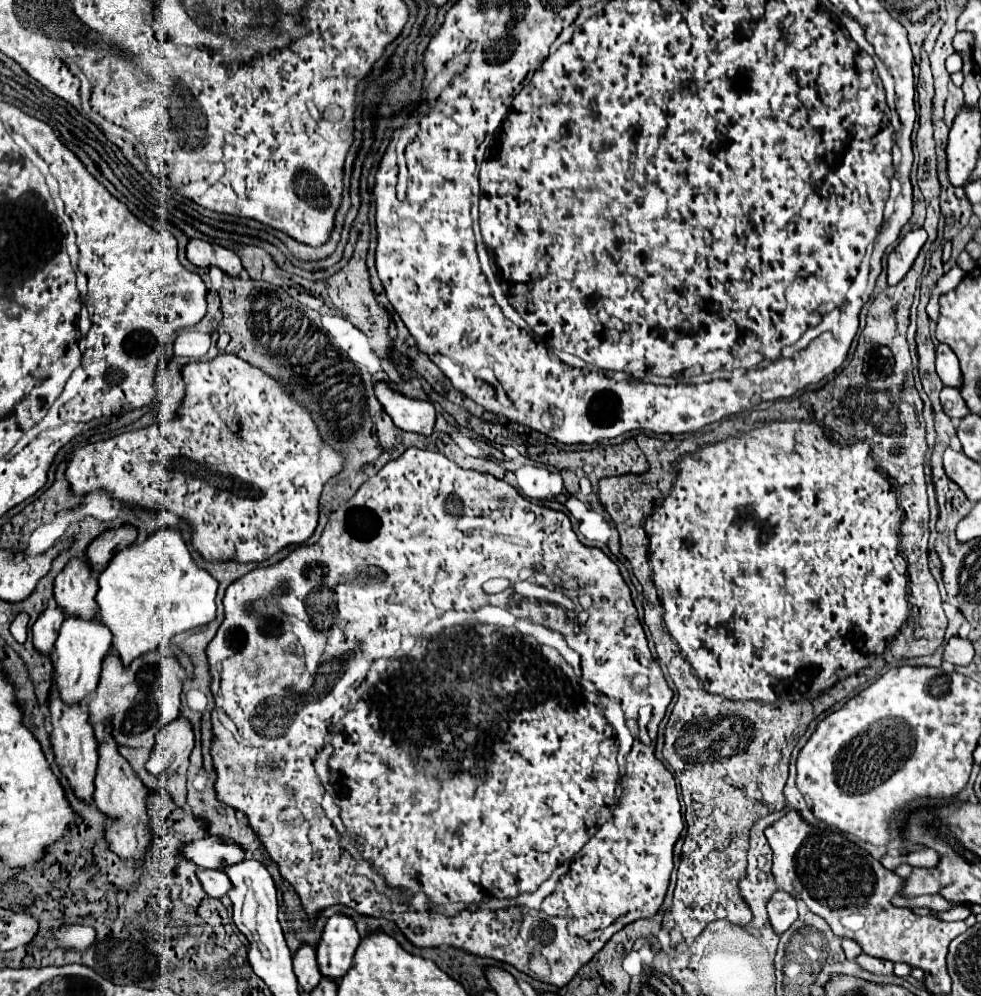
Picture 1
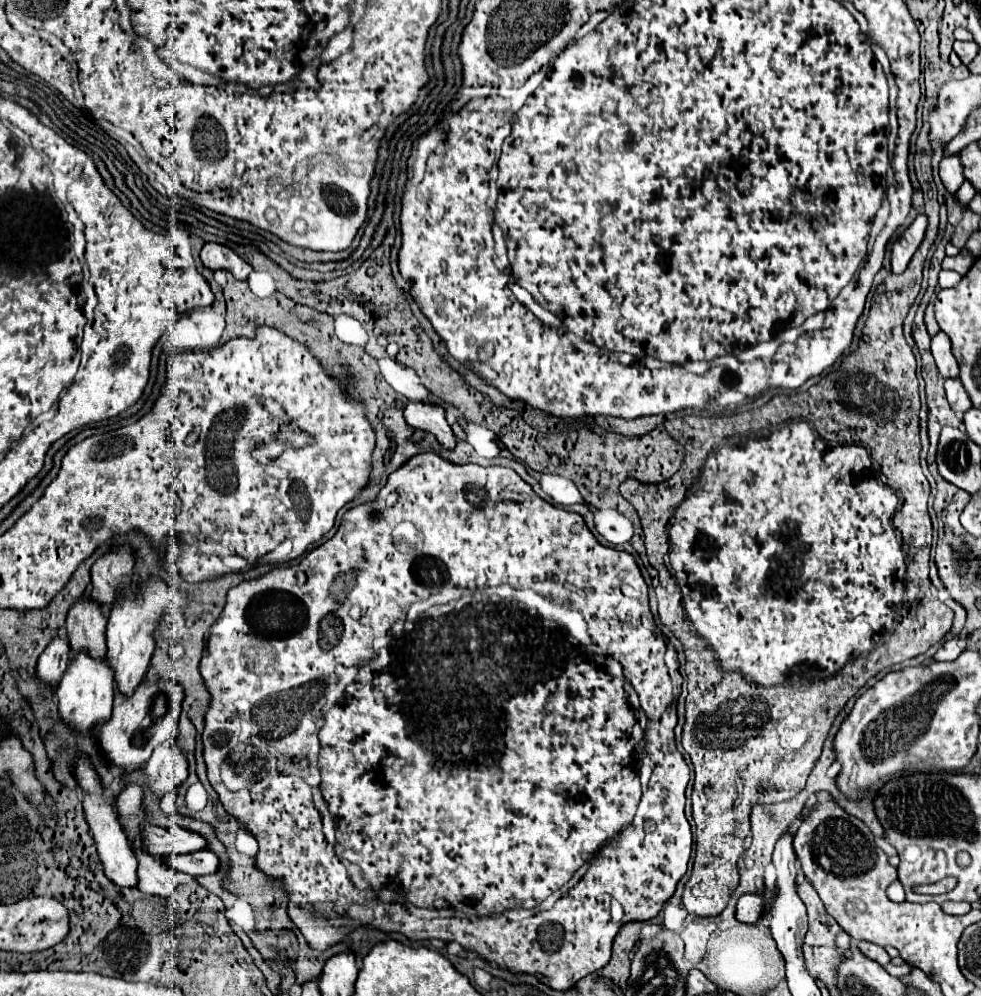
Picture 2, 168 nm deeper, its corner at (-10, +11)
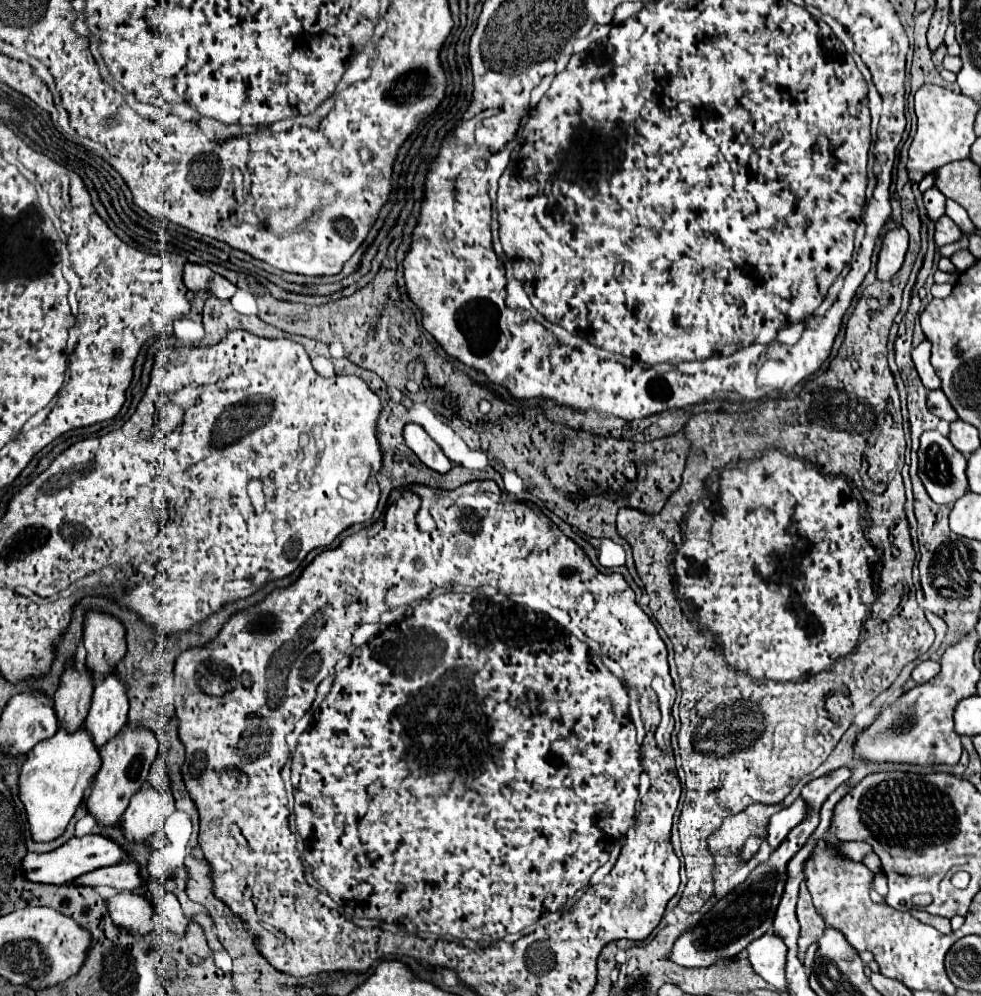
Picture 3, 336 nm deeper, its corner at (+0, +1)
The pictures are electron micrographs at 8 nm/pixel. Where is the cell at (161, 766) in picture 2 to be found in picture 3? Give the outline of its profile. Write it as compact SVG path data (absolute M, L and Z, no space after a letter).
M145 781L131 799L125 815L123 827L129 841L145 841L165 823L165 797L149 781Z

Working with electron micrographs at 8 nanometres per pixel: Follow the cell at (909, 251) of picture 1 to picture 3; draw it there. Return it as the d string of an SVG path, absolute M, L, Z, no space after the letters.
M897 227L885 235L883 247L879 251L879 261L877 261L879 281L889 281L901 269L903 257L907 253L907 245L909 245L909 235L905 227Z

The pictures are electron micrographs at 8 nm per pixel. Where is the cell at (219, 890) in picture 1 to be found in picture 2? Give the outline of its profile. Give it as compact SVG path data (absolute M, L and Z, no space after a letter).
M195 851L187 855L173 855L173 857L163 857L165 863L173 871L181 871L187 875L211 875L219 869L219 859L211 851Z

